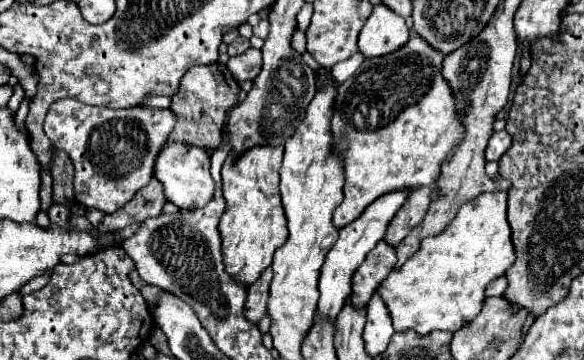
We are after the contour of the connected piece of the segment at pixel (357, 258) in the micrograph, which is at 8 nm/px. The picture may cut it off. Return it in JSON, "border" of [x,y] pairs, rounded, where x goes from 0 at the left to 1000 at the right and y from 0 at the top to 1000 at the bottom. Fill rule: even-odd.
{"border":[[[661,539],[658,550],[647,550],[644,561],[637,561],[637,572],[630,572],[630,583],[623,583],[623,594],[610,611],[599,617],[596,628],[582,633],[582,661],[575,667],[575,678],[568,683],[568,694],[558,711],[558,728],[548,750],[548,778],[545,778],[545,806],[548,806],[548,833],[545,833],[545,872],[555,894],[568,889],[579,878],[579,867],[586,861],[592,828],[599,822],[599,783],[603,783],[603,761],[610,756],[610,744],[623,728],[627,706],[647,678],[647,667],[658,661],[661,628],[664,617],[675,606],[678,578],[688,572],[695,539]]]}

